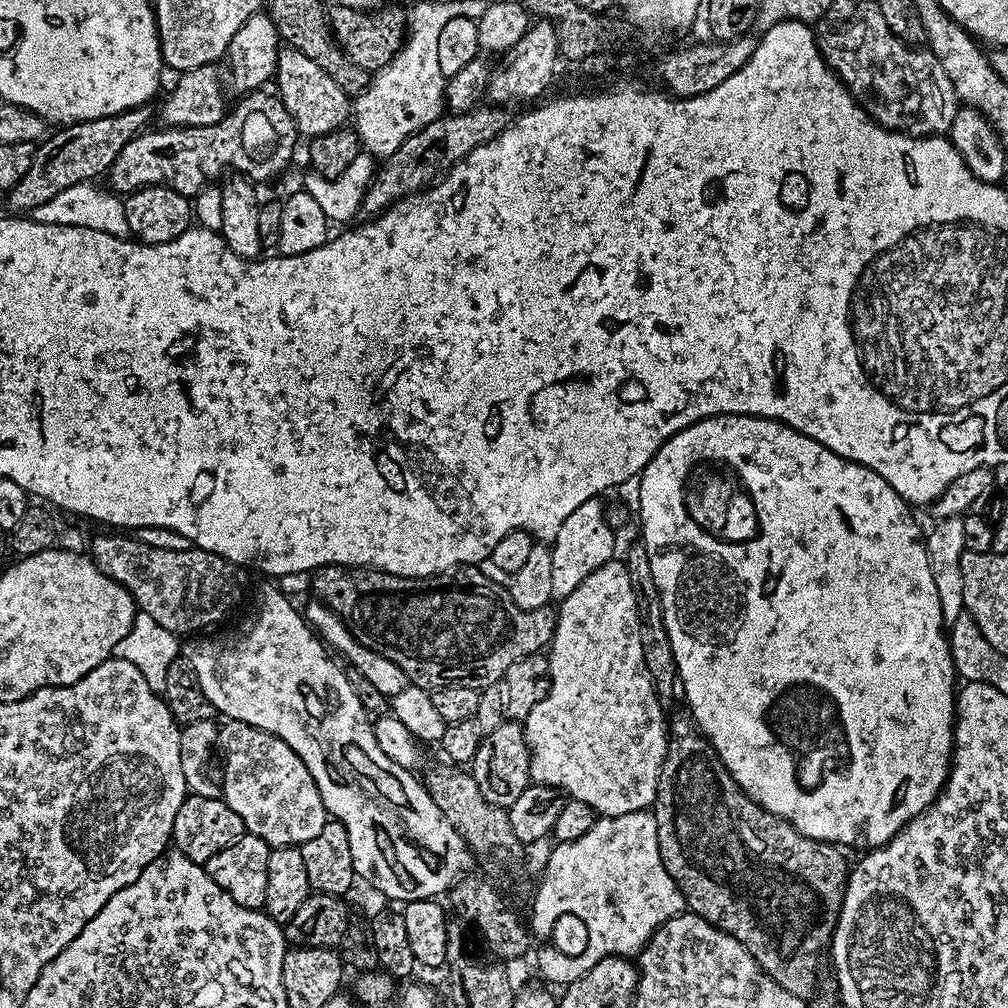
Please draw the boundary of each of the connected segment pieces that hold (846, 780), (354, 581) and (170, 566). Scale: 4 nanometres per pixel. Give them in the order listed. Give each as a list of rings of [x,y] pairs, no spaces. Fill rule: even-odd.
[[[709,416],[703,420],[699,420],[696,424],[692,424],[688,428],[683,428],[680,432],[675,432],[654,454],[654,458],[647,464],[643,472],[638,477],[640,483],[640,520],[642,524],[642,534],[650,534],[650,532],[672,532],[680,538],[682,544],[643,544],[646,554],[650,558],[650,571],[654,574],[654,586],[658,586],[658,594],[662,602],[662,610],[664,611],[664,621],[666,622],[666,634],[670,634],[670,646],[674,650],[674,662],[676,669],[680,675],[680,684],[682,685],[682,696],[688,699],[688,708],[691,719],[697,728],[703,732],[704,736],[714,746],[714,750],[720,755],[720,760],[726,766],[726,770],[734,778],[734,782],[738,782],[738,786],[742,791],[754,802],[758,802],[770,814],[774,814],[778,818],[782,818],[786,822],[790,822],[796,827],[806,838],[814,838],[815,840],[824,840],[827,844],[837,846],[845,846],[844,844],[853,844],[856,848],[864,848],[860,850],[871,850],[881,848],[884,844],[889,844],[901,830],[906,828],[915,816],[921,816],[922,813],[931,806],[936,797],[944,791],[944,783],[948,780],[948,773],[952,763],[952,753],[954,751],[954,725],[956,722],[956,694],[958,691],[958,677],[956,675],[956,667],[952,661],[952,651],[948,648],[948,638],[946,635],[946,625],[943,620],[942,606],[939,604],[937,587],[934,584],[933,574],[931,574],[930,562],[927,558],[927,546],[922,539],[922,528],[916,525],[916,520],[912,517],[913,509],[908,501],[894,490],[894,486],[890,486],[890,482],[886,482],[886,478],[882,478],[882,474],[878,474],[874,470],[867,468],[865,464],[859,464],[853,460],[848,460],[844,456],[834,454],[834,450],[830,450],[826,446],[822,446],[814,438],[802,435],[798,430],[794,430],[788,424],[782,424],[779,420],[768,420],[765,416]],[[712,482],[722,482],[728,488],[728,518],[722,518],[722,522],[711,523],[706,518],[706,504],[702,504],[702,498],[706,488]],[[749,496],[752,499],[752,512],[756,515],[756,533],[749,540],[740,540],[737,544],[731,544],[728,539],[731,538],[732,532],[729,529],[729,521],[735,522],[738,527],[744,528],[748,524],[748,520],[744,516],[740,516],[744,512],[744,508],[740,504],[736,504],[738,500],[744,500]]]
[[[325,564],[311,573],[312,592],[319,603],[327,606],[330,611],[339,616],[343,627],[352,633],[354,639],[362,646],[382,654],[382,658],[390,658],[394,666],[402,666],[409,685],[417,688],[435,690],[446,686],[470,686],[487,690],[491,684],[499,685],[504,679],[506,670],[518,658],[526,658],[526,654],[544,652],[552,643],[552,635],[556,629],[556,612],[551,607],[539,608],[538,610],[518,610],[510,598],[510,594],[501,585],[495,584],[486,574],[480,572],[476,566],[461,566],[450,572],[441,572],[435,576],[395,576],[389,572],[381,572],[379,568],[371,566],[345,566],[343,564]]]
[[[104,530],[101,536],[96,536],[93,540],[91,538],[88,552],[104,574],[114,578],[135,598],[139,611],[150,615],[150,618],[158,625],[179,636],[207,631],[208,626],[222,621],[244,594],[244,586],[238,576],[239,565],[229,562],[228,559],[224,559],[212,551],[204,551],[195,546],[189,550],[158,548],[146,545],[133,535],[113,534],[111,531]]]

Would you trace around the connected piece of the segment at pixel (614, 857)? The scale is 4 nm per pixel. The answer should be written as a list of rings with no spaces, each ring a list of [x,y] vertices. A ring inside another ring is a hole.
[[[643,808],[630,814],[597,819],[593,827],[582,837],[568,844],[557,843],[554,848],[548,856],[548,869],[544,872],[544,881],[541,882],[540,889],[532,900],[531,935],[548,938],[552,927],[562,914],[574,914],[586,922],[589,930],[589,946],[578,957],[567,957],[554,947],[545,946],[536,964],[540,967],[539,979],[549,980],[549,982],[544,981],[549,985],[566,986],[582,978],[586,970],[590,970],[590,966],[594,966],[607,956],[635,957],[657,928],[685,911],[684,895],[678,890],[674,878],[670,878],[660,857],[655,811]]]

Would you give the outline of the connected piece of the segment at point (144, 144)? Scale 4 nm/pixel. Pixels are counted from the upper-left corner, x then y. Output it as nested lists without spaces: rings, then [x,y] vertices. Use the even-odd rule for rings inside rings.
[[[268,90],[249,92],[236,109],[234,107],[217,124],[202,126],[201,128],[170,128],[160,126],[157,132],[145,130],[139,136],[135,136],[130,142],[126,142],[122,154],[114,161],[110,169],[112,184],[117,193],[131,194],[142,188],[163,186],[174,190],[178,194],[193,198],[203,188],[211,185],[216,180],[215,176],[223,174],[227,168],[233,168],[233,173],[239,174],[253,182],[268,180],[276,176],[292,160],[296,152],[296,140],[298,133],[294,118],[286,110],[286,106],[280,101],[279,95]]]

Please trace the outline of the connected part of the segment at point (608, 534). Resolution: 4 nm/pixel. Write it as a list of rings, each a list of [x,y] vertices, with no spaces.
[[[603,499],[587,500],[562,522],[556,539],[551,545],[552,557],[554,558],[554,590],[553,597],[557,601],[565,600],[575,588],[578,582],[583,582],[598,566],[605,564],[607,560],[613,559],[616,552],[617,533],[609,526],[606,515],[606,504]]]

